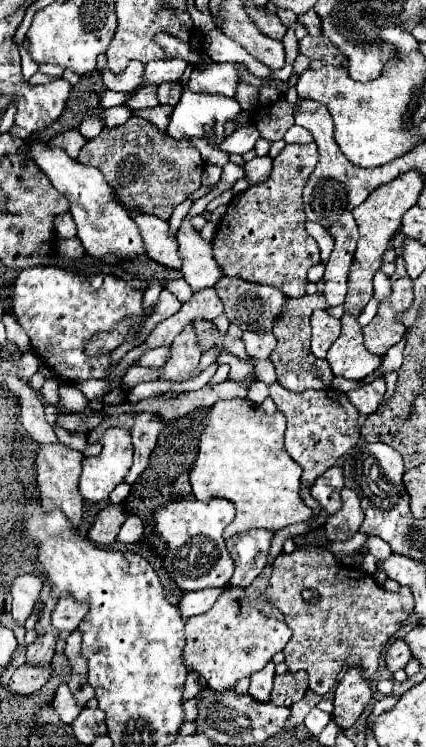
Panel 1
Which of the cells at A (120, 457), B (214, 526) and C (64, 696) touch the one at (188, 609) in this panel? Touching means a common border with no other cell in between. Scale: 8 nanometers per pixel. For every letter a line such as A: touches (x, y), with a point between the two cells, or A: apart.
A: apart
B: touches (204, 589)
C: apart

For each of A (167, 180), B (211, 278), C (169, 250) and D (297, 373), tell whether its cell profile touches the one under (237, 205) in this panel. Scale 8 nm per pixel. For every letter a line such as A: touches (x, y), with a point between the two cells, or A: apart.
A: apart
B: touches (216, 259)
C: apart
D: touches (297, 297)

